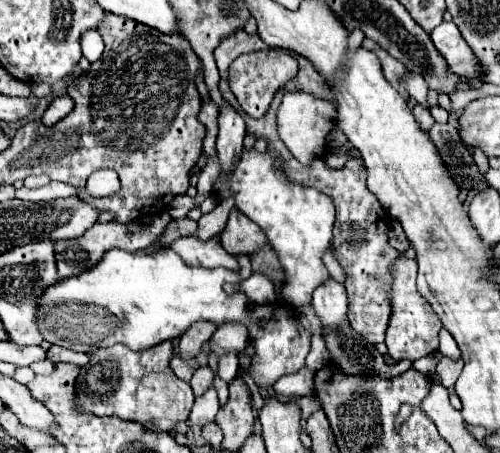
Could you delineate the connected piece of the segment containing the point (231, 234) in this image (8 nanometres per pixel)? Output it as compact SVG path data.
M236 209L230 211L228 225L216 239L228 253L246 255L246 257L268 245L264 231Z

